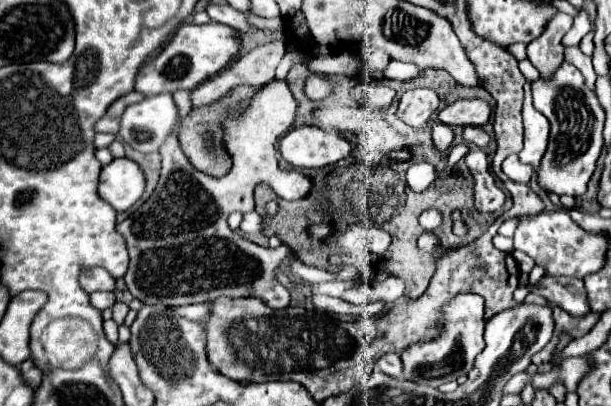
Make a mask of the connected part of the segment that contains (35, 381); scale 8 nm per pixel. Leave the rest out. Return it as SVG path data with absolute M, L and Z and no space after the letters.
M32 360L22 362L20 364L20 370L24 372L24 376L28 380L28 386L32 386L32 388L38 388L40 386L40 382L42 382L42 370L36 368L36 364Z

